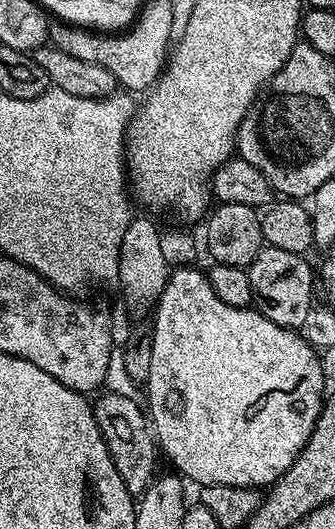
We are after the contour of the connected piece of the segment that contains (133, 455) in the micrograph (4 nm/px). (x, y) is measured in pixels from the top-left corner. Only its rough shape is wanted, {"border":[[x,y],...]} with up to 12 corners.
{"border":[[135,399],[93,403],[121,481],[138,497],[156,478],[157,443]]}

